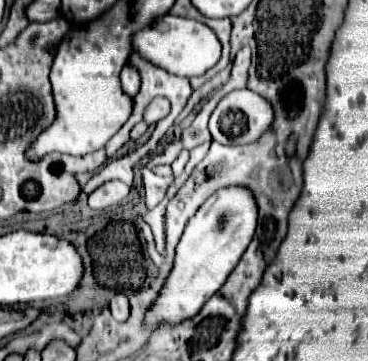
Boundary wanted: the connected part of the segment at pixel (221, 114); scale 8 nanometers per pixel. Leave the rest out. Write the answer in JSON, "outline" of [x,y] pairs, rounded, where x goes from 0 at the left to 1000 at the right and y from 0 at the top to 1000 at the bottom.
{"outline":[[[636,249],[620,266],[609,266],[587,305],[571,321],[571,371],[587,393],[614,399],[614,404],[668,404],[668,399],[690,399],[701,393],[734,355],[745,338],[745,294],[734,283],[723,283],[723,271],[712,271],[707,260],[685,255],[685,249]]]}

